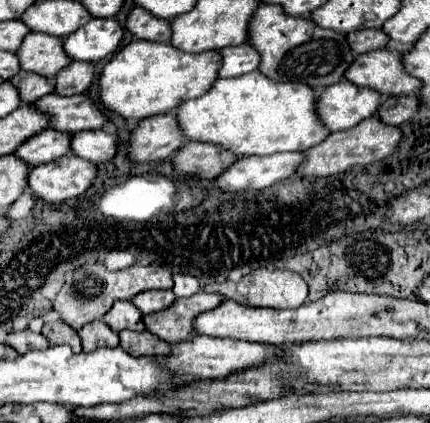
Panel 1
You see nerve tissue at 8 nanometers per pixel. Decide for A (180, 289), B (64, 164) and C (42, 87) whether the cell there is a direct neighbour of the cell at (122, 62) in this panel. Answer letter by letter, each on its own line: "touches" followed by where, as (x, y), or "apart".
A: apart
B: apart
C: apart

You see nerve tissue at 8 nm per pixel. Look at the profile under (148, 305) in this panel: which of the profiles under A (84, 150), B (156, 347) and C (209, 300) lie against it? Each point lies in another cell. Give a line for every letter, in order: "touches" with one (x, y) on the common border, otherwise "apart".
A: apart
B: apart
C: touches (162, 309)

